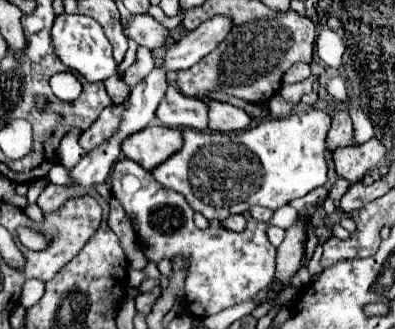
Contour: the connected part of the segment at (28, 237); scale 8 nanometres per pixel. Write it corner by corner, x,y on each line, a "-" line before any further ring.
18,227
18,237
20,237
22,245
26,245
28,249
38,251
38,249
46,247
46,239
40,233
36,233
36,231
28,229
28,227

